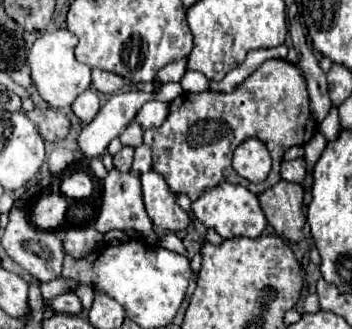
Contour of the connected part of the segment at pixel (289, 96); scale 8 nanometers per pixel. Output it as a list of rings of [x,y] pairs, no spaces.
[[[267,60],[233,92],[183,92],[169,104],[167,120],[159,128],[145,130],[143,142],[153,150],[153,170],[165,176],[169,188],[175,194],[185,192],[195,200],[201,190],[229,180],[233,152],[247,138],[257,138],[267,146],[273,168],[263,184],[243,182],[243,186],[253,194],[271,188],[281,180],[279,164],[285,150],[305,144],[307,128],[311,128],[311,134],[317,130],[309,112],[309,94],[303,72],[289,60]]]

